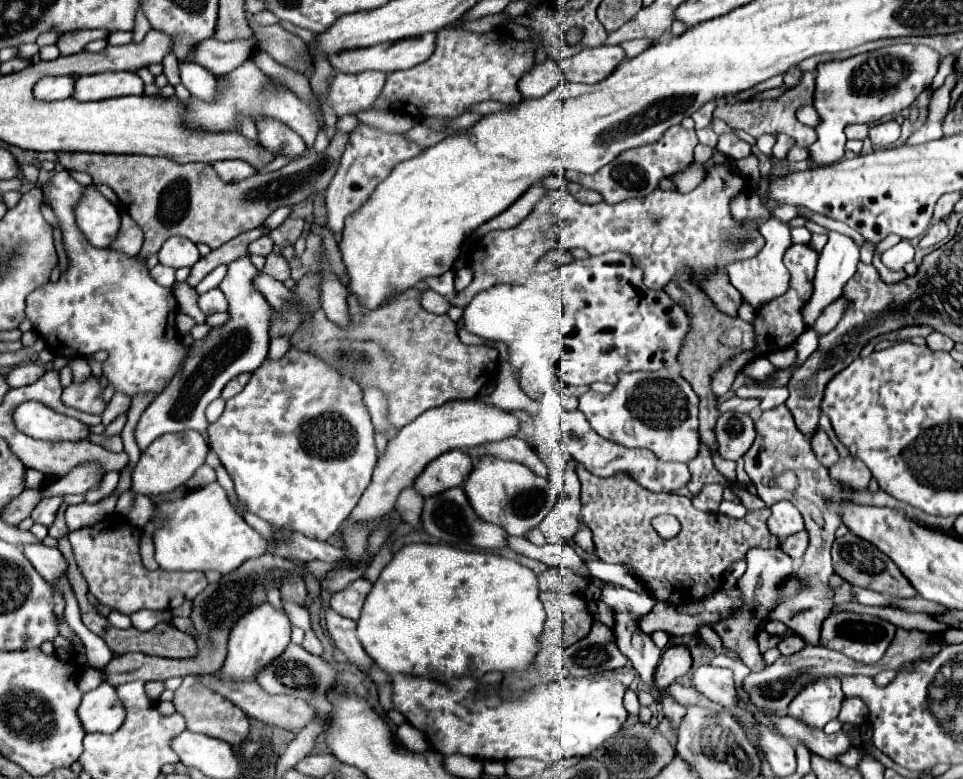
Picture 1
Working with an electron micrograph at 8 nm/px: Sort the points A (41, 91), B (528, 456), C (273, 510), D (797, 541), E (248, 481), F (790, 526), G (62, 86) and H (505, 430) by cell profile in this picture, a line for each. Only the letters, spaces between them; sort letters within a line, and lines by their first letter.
A G
B
C E
D
F
H

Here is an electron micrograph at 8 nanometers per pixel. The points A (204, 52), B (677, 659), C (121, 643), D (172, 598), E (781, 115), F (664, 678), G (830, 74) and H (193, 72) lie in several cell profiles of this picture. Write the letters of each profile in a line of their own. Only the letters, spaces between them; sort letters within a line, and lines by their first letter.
A
B F
C
D
E
G
H

